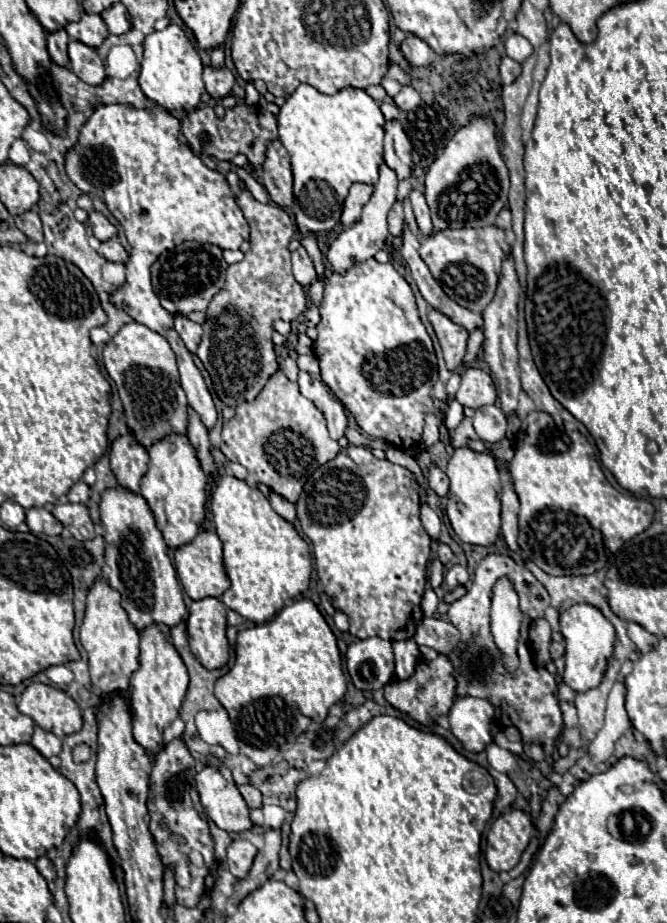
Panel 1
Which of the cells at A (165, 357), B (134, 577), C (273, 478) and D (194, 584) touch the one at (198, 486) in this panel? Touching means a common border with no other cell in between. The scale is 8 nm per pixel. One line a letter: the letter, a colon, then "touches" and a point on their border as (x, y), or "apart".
A: touches (165, 437)
B: touches (154, 520)
C: apart
D: touches (191, 541)

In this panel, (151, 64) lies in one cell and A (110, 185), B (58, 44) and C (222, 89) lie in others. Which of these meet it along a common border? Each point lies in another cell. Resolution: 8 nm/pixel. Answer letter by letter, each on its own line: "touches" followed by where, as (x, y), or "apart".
A: touches (164, 109)
B: apart
C: touches (203, 79)

